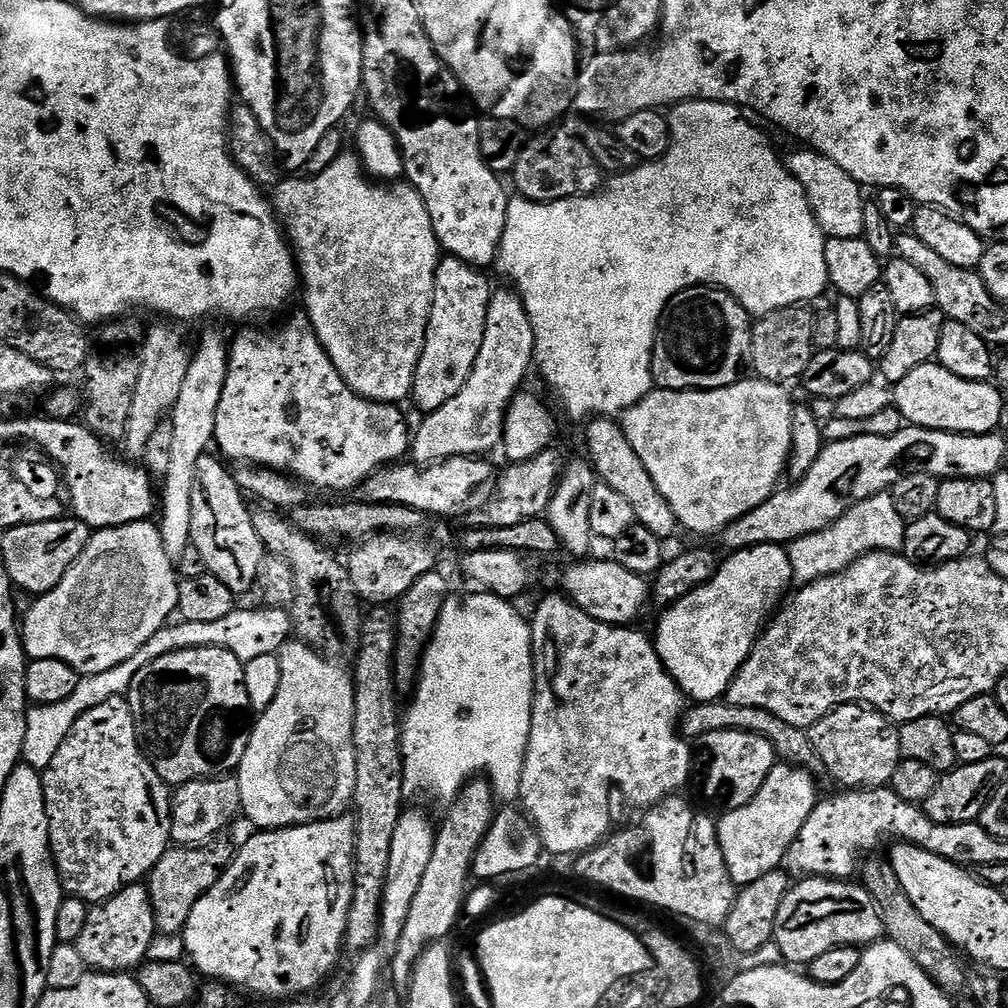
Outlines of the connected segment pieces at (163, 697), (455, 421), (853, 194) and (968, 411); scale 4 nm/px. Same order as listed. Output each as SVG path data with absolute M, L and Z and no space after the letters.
M177 648L151 661L152 673L140 692L138 728L156 772L169 786L224 778L239 769L250 746L254 711L247 693L245 663L224 648Z
M497 287L492 294L490 310L486 314L486 334L478 362L464 389L446 406L427 413L420 429L410 440L410 456L417 465L441 464L455 456L484 458L501 447L504 423L513 398L525 387L528 371L533 371L536 355L534 326L524 309L520 293L511 287Z
M809 148L799 149L786 158L788 172L803 186L819 228L827 239L832 238L862 238L865 228L864 203L861 185L850 174L842 170L836 162L820 155Z
M939 362L923 364L912 370L892 388L894 407L914 428L929 428L939 432L961 432L967 436L986 436L997 431L1004 416L1001 389L992 382L974 382L950 374Z

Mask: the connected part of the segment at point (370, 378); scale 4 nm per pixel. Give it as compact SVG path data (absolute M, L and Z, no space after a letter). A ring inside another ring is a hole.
M341 154L326 171L313 175L312 180L300 180L291 184L288 178L281 179L274 195L274 211L283 227L286 229L287 239L295 249L294 255L298 261L298 276L302 281L302 296L304 304L308 307L306 319L315 330L316 336L322 342L330 362L342 374L342 378L364 400L372 400L375 404L399 405L400 400L407 401L412 395L414 378L418 370L418 362L422 358L422 350L428 333L428 319L432 313L432 299L436 285L436 271L442 259L442 249L438 238L434 234L434 226L430 222L430 212L418 194L418 190L407 182L397 183L395 186L385 186L380 182L373 182L359 155L348 156Z

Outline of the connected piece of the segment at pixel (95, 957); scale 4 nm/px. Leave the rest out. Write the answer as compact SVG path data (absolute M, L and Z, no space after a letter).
M143 883L124 888L105 904L93 907L88 913L86 930L75 945L82 962L93 972L131 973L149 959L158 929L156 909L152 907L151 891Z

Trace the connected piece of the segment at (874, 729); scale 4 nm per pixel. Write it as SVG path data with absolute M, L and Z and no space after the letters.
M843 704L835 708L829 716L823 716L820 721L807 729L812 740L818 760L824 763L824 768L834 779L848 790L867 790L882 788L892 783L894 770L901 762L900 733L897 725L874 708L862 704Z

